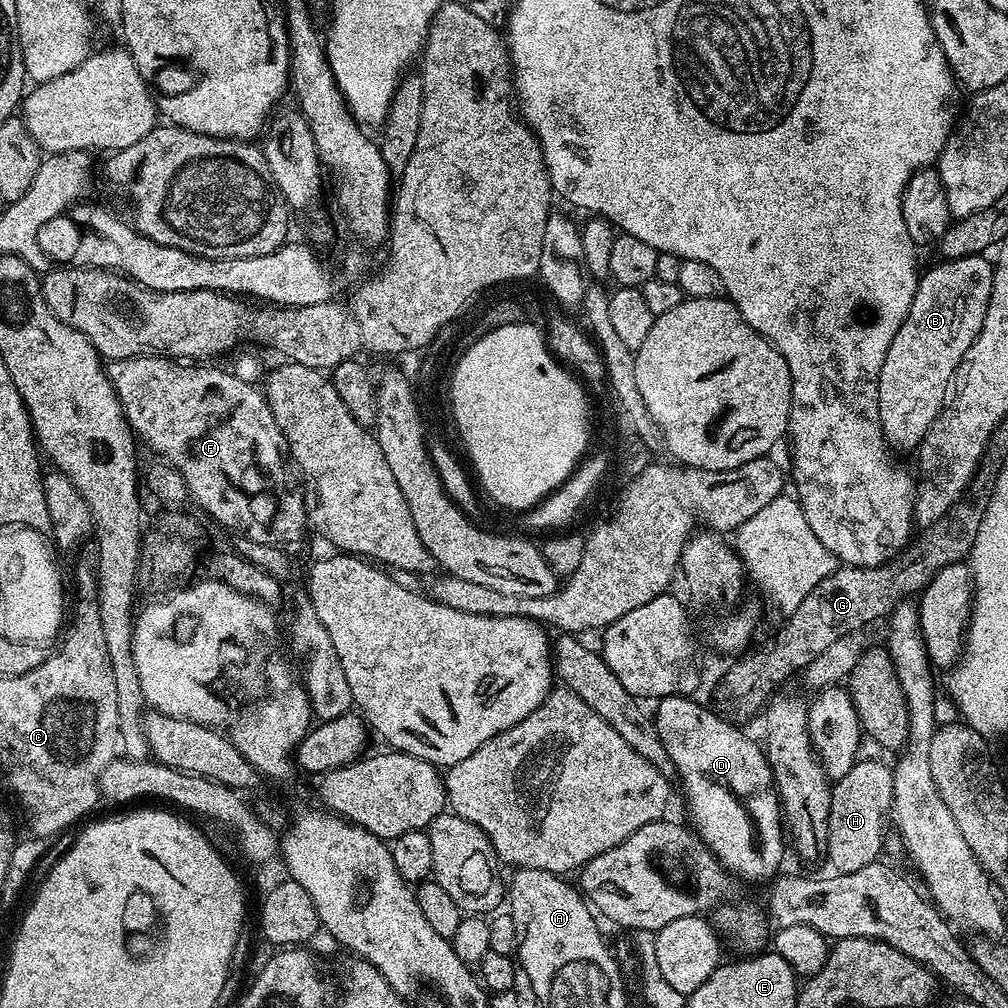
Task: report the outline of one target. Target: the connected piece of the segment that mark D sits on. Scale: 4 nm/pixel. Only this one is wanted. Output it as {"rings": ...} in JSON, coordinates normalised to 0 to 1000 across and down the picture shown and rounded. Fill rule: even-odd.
{"rings":[[[660,690],[650,699],[649,715],[653,728],[656,730],[657,736],[660,738],[661,746],[665,748],[668,753],[669,760],[672,761],[672,768],[674,770],[674,781],[679,781],[679,794],[683,797],[683,810],[686,820],[688,822],[691,829],[698,834],[699,841],[702,841],[710,849],[710,852],[718,858],[719,862],[724,863],[727,870],[735,869],[736,872],[742,873],[747,869],[750,873],[765,874],[767,870],[775,864],[774,856],[778,853],[778,837],[780,841],[780,825],[776,820],[776,803],[774,800],[774,792],[770,789],[770,780],[766,776],[766,765],[762,759],[762,751],[758,749],[758,743],[753,737],[750,738],[737,726],[737,721],[731,720],[727,715],[717,711],[713,706],[707,704],[705,701],[697,702],[696,699],[690,695],[687,690]],[[742,841],[746,844],[746,865],[742,862]]]}

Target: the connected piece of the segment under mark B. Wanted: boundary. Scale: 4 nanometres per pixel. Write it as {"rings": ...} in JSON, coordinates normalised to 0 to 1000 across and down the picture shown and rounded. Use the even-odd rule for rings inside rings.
{"rings":[[[979,253],[955,254],[949,258],[934,257],[932,261],[933,262],[927,263],[918,274],[916,271],[916,273],[912,275],[909,283],[909,291],[907,292],[907,300],[903,300],[903,308],[899,312],[899,315],[895,319],[891,331],[887,331],[887,339],[883,339],[883,347],[879,347],[879,359],[875,359],[875,371],[871,371],[871,411],[875,419],[877,433],[881,437],[881,443],[888,446],[890,449],[901,448],[904,444],[905,447],[912,445],[913,439],[917,438],[918,431],[925,426],[925,420],[929,418],[931,411],[938,403],[938,398],[942,393],[942,386],[945,384],[948,376],[950,363],[954,359],[958,347],[962,347],[962,343],[970,335],[970,331],[974,327],[974,319],[978,315],[978,304],[982,300],[982,292],[984,291],[986,262]]]}

